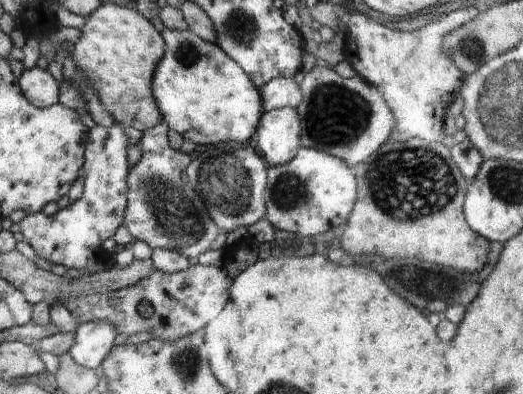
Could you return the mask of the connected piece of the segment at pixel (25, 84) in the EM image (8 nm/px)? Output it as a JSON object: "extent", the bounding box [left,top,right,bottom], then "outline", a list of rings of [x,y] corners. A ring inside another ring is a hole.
{"extent":[19,65,60,108],"outline":[[[37,65],[25,69],[19,82],[25,98],[36,107],[43,108],[59,103],[60,85],[48,70]]]}

